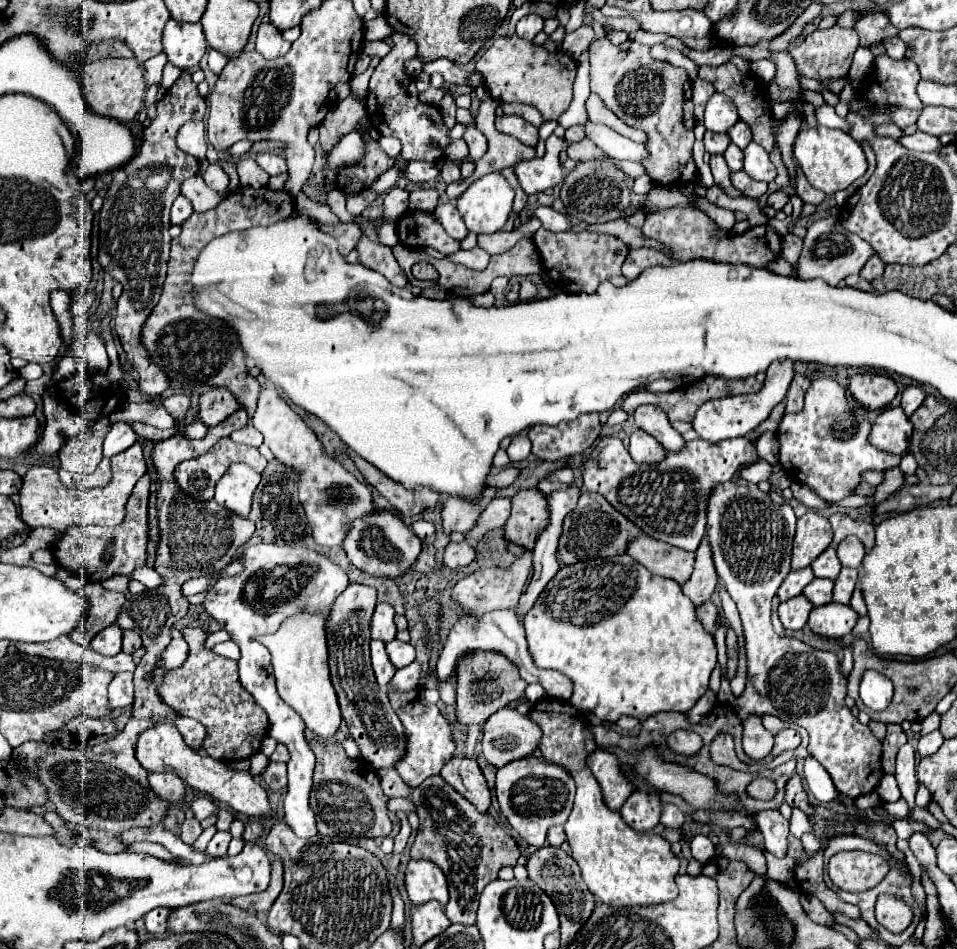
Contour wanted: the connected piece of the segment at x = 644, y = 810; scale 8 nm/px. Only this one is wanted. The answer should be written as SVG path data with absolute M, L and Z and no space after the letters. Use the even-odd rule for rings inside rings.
M635 790L621 806L621 818L637 832L649 832L659 824L661 800L655 792Z

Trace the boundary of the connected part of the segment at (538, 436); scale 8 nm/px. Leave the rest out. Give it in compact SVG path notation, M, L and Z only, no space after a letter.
M583 414L559 426L533 426L529 430L529 440L537 458L555 462L587 450L597 440L599 430L599 414Z

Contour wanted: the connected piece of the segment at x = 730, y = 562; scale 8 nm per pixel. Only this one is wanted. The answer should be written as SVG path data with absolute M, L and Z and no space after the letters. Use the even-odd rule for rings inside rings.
M743 478L729 480L725 484L717 484L709 496L709 508L707 508L707 538L713 552L713 562L717 568L717 574L735 600L741 620L743 620L743 632L745 632L745 650L747 650L747 664L749 664L749 678L745 692L733 702L739 718L747 718L747 714L779 714L785 722L795 722L803 726L809 732L809 755L815 757L817 762L825 766L825 770L831 774L835 788L841 794L847 794L851 798L857 798L861 794L869 794L879 784L883 770L881 770L881 744L871 734L871 730L861 724L851 710L845 706L845 680L839 674L839 656L833 652L815 650L801 640L791 638L779 638L773 632L771 626L771 600L777 594L781 582L791 572L791 548L793 548L793 536L795 536L795 512L785 502L775 506L771 496L767 492L761 492L757 484L751 484Z

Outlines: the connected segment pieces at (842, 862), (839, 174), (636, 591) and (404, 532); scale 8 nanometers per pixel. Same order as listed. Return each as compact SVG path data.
M839 852L829 860L831 882L845 892L869 890L887 874L887 860L867 852Z
M825 126L803 128L795 138L793 152L809 184L825 194L835 194L837 190L845 190L851 182L855 182L867 172L867 158L863 148L843 130L831 130Z
M627 554L613 556L613 558L595 558L595 560L577 562L573 566L563 566L553 576L553 580L549 580L549 584L545 586L545 590L537 598L537 602L531 608L531 612L525 616L525 634L527 634L527 642L529 642L529 652L531 652L531 656L533 656L537 666L559 670L565 676L569 676L569 680L573 680L573 696L569 698L569 704L573 704L581 712L593 712L597 718L609 720L609 722L615 722L623 714L625 716L635 716L635 718L643 720L643 718L651 716L651 714L657 714L661 710L673 710L673 712L687 712L687 710L691 710L691 706L707 690L709 676L711 676L711 672L713 672L713 668L717 664L715 640L699 624L699 620L695 616L695 606L681 592L681 586L675 580L651 574L645 566L637 564Z
M377 512L371 516L365 516L361 520L353 522L353 528L349 530L343 548L347 552L349 562L359 568L361 572L367 572L371 576L379 578L399 578L403 576L417 560L423 548L423 540L411 532L409 526L405 526L397 516L391 512Z

